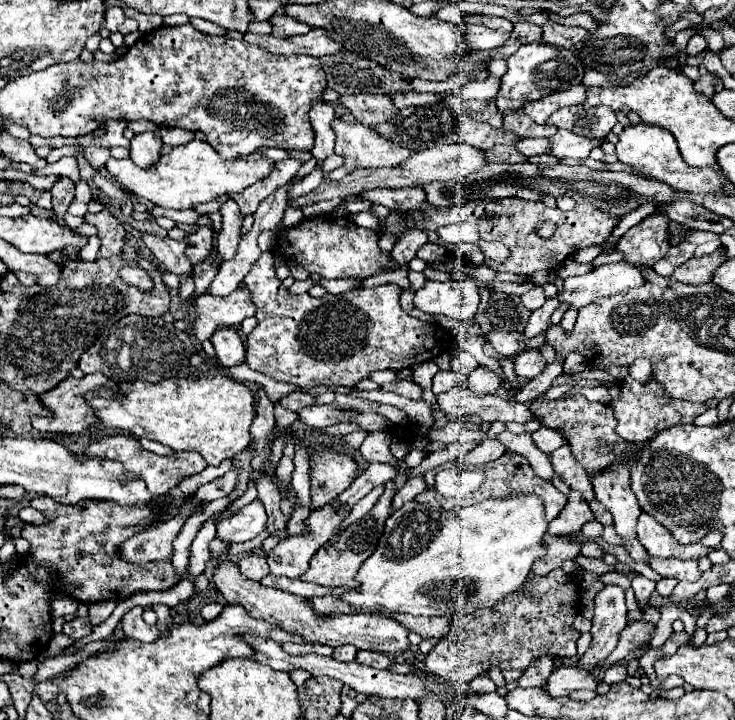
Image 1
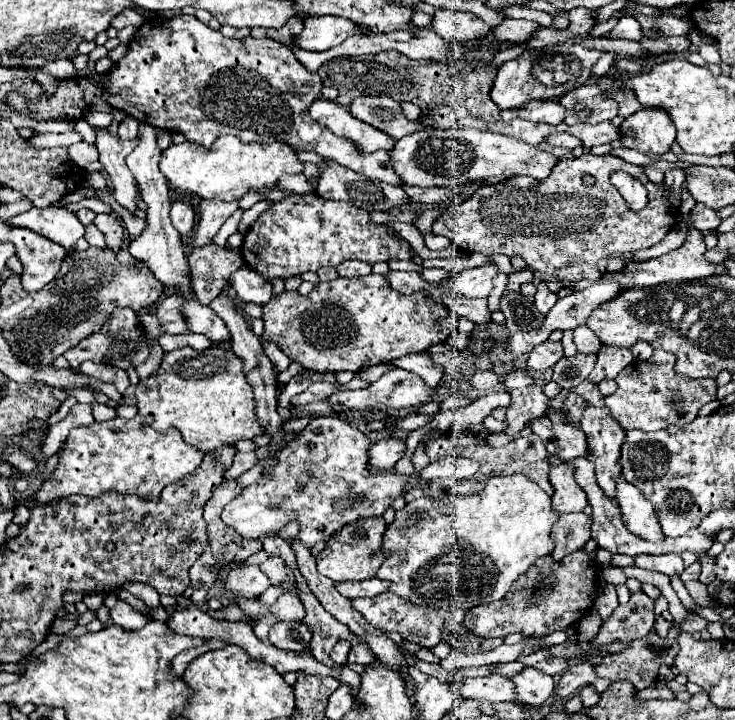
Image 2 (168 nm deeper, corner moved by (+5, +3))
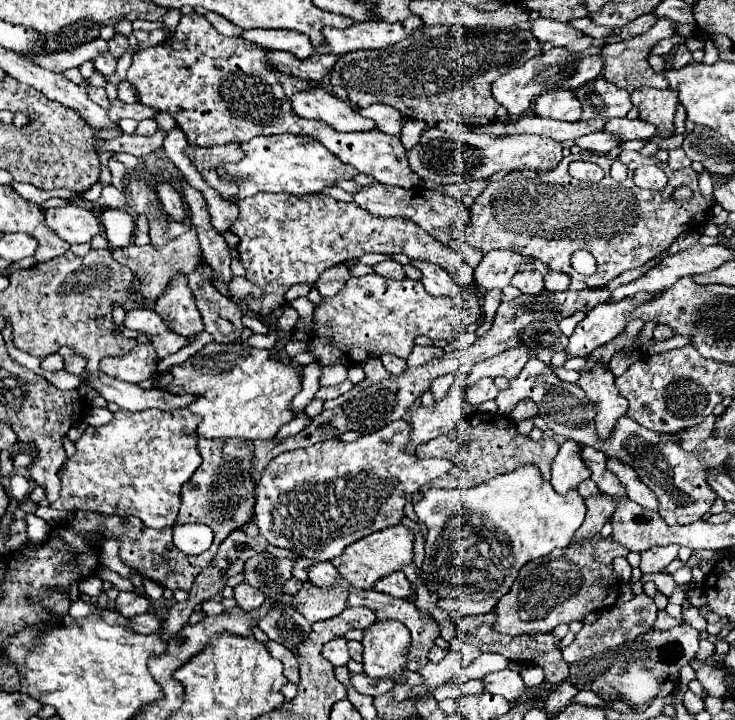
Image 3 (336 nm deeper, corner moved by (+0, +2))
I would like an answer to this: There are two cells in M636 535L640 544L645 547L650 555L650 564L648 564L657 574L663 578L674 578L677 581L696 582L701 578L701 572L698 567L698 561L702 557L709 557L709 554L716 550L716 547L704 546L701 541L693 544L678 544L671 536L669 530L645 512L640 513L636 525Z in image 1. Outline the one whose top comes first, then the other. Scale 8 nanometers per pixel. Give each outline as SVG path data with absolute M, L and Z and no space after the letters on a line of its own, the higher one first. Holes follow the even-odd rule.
M645 512L640 513L636 525L636 535L640 544L653 558L678 558L699 561L716 550L716 547L704 546L701 541L693 544L678 544L669 530Z
M650 557L650 564L648 565L663 578L674 578L677 581L685 582L696 582L701 578L696 560Z

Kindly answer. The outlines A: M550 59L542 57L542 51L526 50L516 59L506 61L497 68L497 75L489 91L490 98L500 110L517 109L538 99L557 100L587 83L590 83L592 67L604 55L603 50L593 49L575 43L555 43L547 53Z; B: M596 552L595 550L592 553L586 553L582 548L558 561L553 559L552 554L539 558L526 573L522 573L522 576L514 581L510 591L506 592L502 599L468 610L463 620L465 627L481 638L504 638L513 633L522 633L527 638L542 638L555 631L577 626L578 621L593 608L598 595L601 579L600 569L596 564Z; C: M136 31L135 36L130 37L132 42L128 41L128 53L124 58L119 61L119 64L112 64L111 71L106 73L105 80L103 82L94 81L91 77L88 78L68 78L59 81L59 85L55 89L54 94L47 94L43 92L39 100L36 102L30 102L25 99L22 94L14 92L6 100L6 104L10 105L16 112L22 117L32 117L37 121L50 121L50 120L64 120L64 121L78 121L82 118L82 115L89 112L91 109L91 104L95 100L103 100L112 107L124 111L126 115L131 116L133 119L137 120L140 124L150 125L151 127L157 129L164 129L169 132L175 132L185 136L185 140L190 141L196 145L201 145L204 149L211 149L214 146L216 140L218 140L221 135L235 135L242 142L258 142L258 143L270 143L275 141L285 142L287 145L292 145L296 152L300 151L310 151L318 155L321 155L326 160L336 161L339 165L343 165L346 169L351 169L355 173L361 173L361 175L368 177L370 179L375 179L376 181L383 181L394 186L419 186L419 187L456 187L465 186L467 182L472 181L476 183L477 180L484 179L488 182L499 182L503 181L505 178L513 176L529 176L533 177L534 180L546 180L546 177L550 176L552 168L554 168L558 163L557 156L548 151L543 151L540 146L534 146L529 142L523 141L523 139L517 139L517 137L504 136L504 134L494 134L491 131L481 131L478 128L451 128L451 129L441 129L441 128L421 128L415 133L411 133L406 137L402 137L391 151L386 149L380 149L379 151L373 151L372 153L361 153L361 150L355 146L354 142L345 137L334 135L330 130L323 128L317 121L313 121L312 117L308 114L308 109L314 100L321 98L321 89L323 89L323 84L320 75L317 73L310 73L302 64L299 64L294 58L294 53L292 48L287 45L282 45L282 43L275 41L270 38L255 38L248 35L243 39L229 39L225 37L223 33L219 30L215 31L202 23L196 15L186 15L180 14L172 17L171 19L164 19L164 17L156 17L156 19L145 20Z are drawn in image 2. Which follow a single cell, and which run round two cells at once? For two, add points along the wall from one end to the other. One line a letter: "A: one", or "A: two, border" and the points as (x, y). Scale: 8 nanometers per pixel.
A: one
B: one
C: two, border (391, 151), (389, 153), (390, 163), (404, 185)

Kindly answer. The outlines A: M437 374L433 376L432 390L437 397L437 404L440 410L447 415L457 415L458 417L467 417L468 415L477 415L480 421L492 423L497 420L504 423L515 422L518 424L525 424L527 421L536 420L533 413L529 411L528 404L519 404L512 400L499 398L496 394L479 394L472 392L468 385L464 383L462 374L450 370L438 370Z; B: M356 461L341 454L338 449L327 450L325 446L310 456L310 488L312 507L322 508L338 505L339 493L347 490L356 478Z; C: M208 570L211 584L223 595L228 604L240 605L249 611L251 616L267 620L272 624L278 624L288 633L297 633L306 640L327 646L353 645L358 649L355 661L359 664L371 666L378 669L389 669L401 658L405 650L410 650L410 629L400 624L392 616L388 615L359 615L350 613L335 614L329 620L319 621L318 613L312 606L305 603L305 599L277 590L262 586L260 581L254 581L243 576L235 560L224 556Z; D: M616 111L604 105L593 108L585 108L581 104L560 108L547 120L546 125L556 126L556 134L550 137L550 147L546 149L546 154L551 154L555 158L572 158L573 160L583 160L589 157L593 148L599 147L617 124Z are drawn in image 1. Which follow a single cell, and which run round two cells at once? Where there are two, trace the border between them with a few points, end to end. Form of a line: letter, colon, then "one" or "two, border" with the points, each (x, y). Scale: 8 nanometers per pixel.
A: two, border (464, 383), (444, 391), (438, 397)
B: one
C: two, border (358, 650), (370, 649), (380, 651), (397, 658)
D: two, border (558, 129), (567, 128), (574, 133), (602, 141)

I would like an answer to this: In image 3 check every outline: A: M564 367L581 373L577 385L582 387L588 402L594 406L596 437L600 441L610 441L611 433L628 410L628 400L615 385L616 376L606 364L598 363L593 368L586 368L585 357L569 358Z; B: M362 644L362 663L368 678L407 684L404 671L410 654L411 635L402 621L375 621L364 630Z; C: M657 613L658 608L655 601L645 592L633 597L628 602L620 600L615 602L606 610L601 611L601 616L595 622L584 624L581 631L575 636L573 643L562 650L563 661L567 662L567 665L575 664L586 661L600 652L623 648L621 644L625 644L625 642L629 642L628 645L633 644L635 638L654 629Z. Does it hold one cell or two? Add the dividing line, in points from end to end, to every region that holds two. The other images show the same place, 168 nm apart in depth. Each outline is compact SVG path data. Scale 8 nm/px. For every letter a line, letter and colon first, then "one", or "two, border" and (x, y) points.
A: one
B: one
C: one

